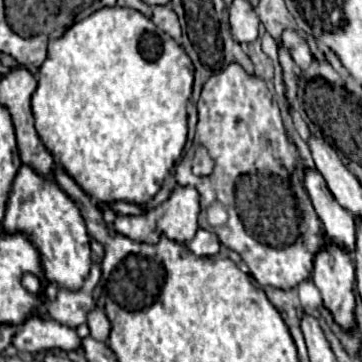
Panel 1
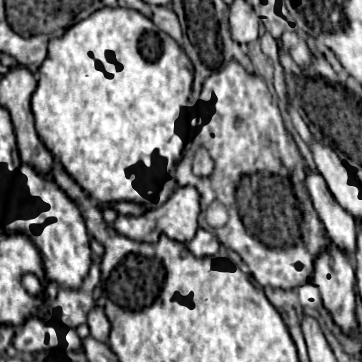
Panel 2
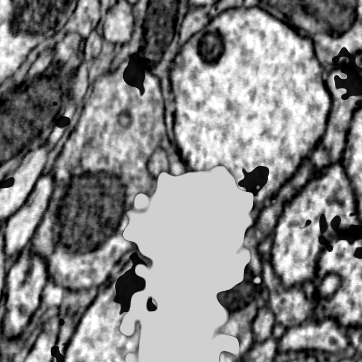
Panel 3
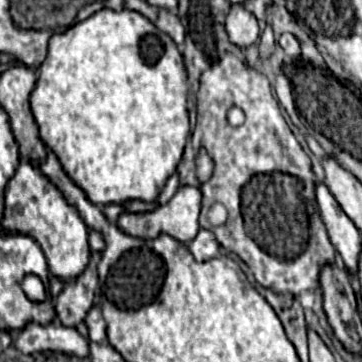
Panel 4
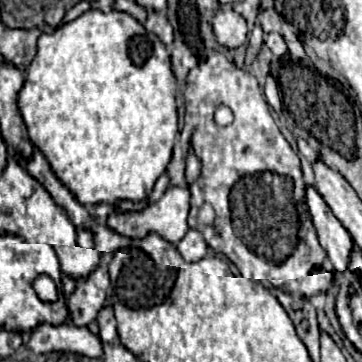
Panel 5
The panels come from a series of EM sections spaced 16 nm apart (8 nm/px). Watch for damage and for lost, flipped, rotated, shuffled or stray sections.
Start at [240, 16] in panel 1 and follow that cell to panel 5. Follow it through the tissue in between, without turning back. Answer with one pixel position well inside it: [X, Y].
[229, 28]

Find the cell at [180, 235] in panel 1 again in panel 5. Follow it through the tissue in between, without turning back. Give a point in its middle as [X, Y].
[168, 217]

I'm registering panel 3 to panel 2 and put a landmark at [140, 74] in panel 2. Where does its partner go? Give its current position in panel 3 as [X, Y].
[221, 74]

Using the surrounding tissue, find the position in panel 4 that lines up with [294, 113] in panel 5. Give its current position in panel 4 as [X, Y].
[306, 113]

